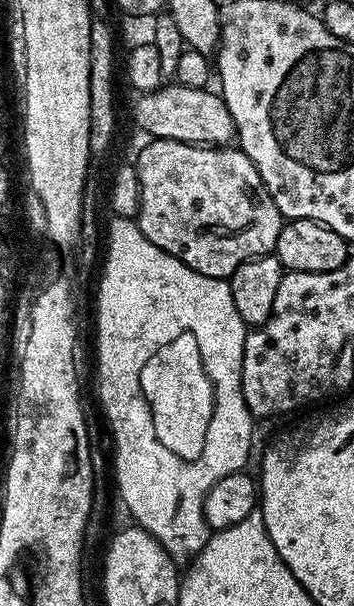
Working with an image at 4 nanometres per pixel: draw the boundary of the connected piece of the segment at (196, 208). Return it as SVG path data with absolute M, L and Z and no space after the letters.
M151 138L150 144L136 158L142 192L140 209L136 216L138 227L164 253L172 253L184 265L204 273L204 277L229 280L230 274L244 261L261 255L269 255L278 246L280 229L284 222L276 201L262 184L256 165L241 149L226 151L222 145L181 143L171 139Z

